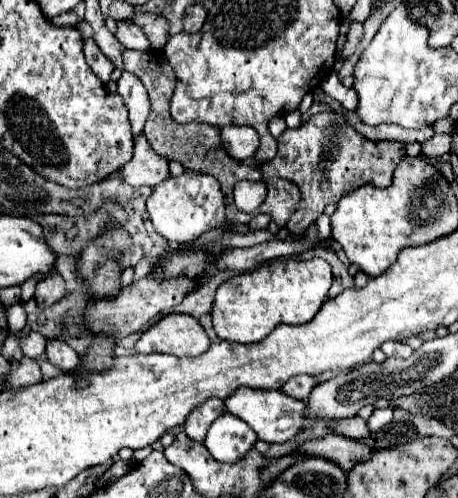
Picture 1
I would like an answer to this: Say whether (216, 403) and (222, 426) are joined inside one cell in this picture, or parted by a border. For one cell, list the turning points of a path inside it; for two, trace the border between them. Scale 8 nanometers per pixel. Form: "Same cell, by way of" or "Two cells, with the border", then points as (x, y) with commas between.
Two cells, with the border (204, 443), (212, 422), (227, 411)

